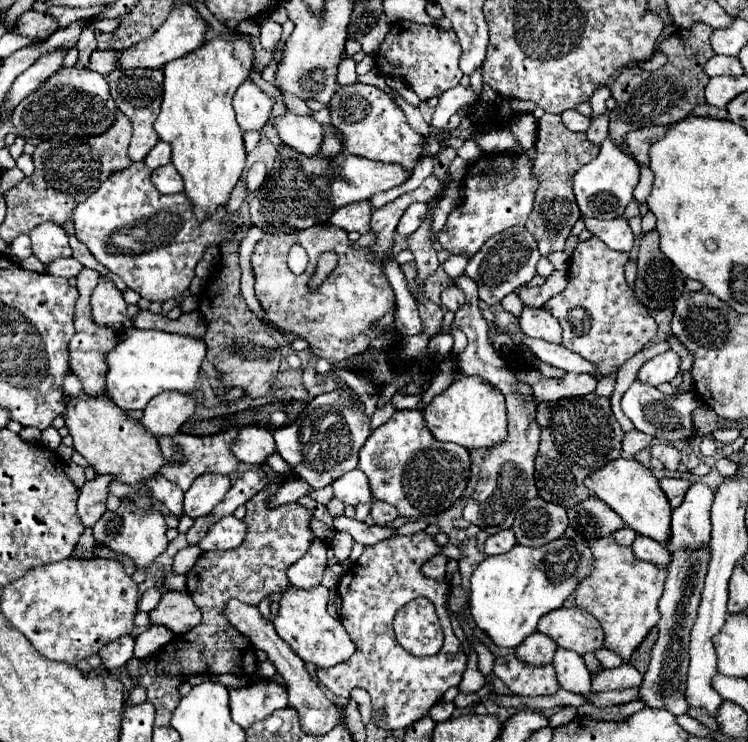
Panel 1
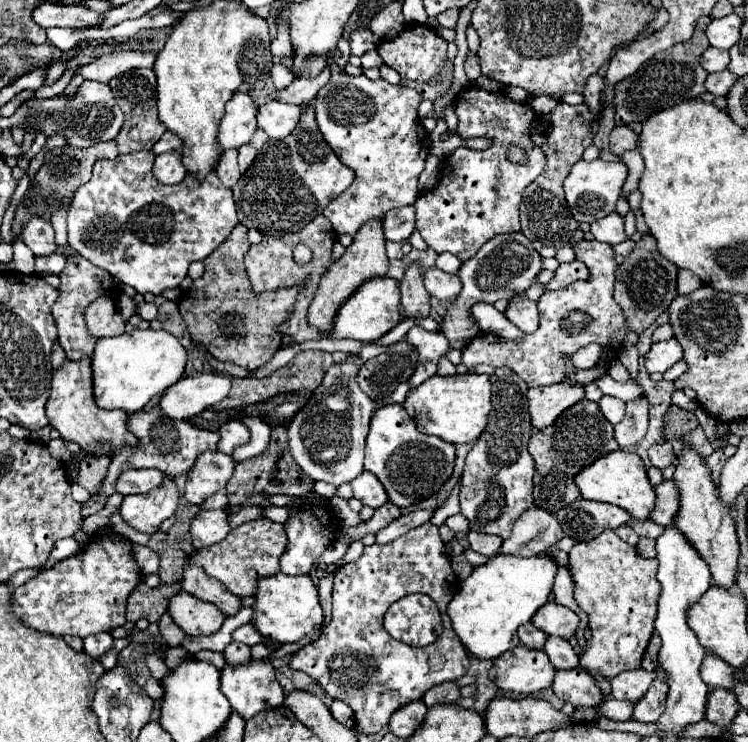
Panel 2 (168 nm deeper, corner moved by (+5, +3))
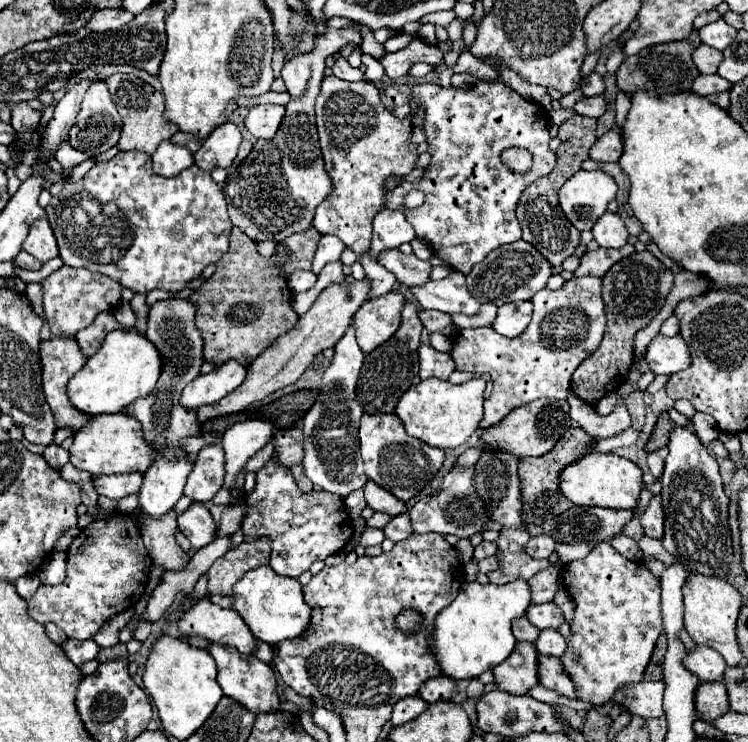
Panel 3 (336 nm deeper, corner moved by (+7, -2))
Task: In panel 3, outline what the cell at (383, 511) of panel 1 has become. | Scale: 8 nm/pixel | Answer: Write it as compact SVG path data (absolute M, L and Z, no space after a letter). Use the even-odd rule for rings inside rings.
M398 514L394 516L386 526L384 526L384 536L398 542L398 540L404 540L408 536L412 536L412 526L410 526L410 518L408 514Z

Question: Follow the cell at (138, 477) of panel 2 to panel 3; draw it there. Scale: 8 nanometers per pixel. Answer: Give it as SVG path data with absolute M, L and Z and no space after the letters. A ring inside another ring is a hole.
M130 472L130 474L108 474L108 476L94 476L94 486L100 496L110 500L120 500L124 496L136 494L142 486L144 474Z

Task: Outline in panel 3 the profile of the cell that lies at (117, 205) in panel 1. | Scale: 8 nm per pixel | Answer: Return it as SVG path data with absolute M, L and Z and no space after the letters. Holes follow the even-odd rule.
M118 152L112 160L98 162L80 182L66 182L62 194L52 198L46 212L64 264L100 272L138 294L148 294L154 288L184 290L188 280L200 278L202 268L216 264L226 254L232 230L222 186L212 180L210 170L198 170L192 164L176 178L162 178L154 174L150 156L142 152Z

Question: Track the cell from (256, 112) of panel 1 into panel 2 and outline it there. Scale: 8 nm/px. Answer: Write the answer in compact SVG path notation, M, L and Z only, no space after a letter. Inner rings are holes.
M236 93L226 103L226 115L218 127L218 145L222 151L246 145L256 131L256 103L248 93Z

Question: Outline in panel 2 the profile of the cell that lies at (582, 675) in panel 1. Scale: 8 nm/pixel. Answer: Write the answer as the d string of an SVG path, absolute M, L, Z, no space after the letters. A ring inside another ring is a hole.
M548 637L544 651L556 669L576 669L578 667L578 653L562 637Z

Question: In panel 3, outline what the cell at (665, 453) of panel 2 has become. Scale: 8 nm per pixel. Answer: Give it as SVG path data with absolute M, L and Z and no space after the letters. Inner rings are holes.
M660 448L660 450L654 450L648 454L648 466L650 466L650 472L654 478L660 478L666 456L668 456L668 448Z

